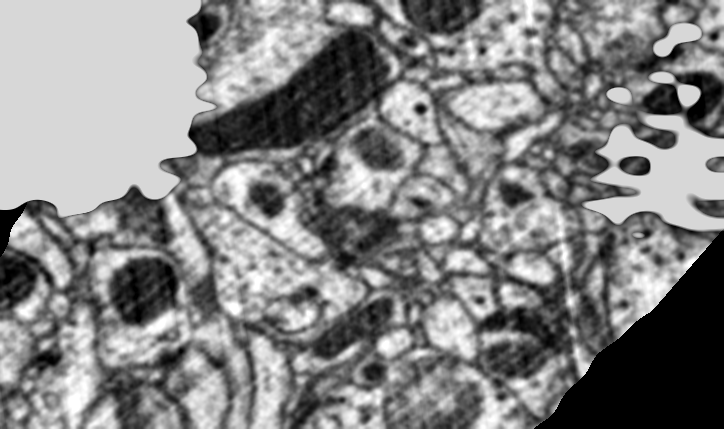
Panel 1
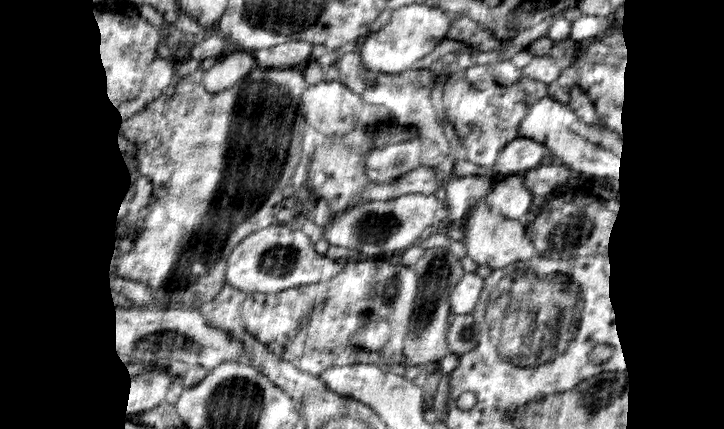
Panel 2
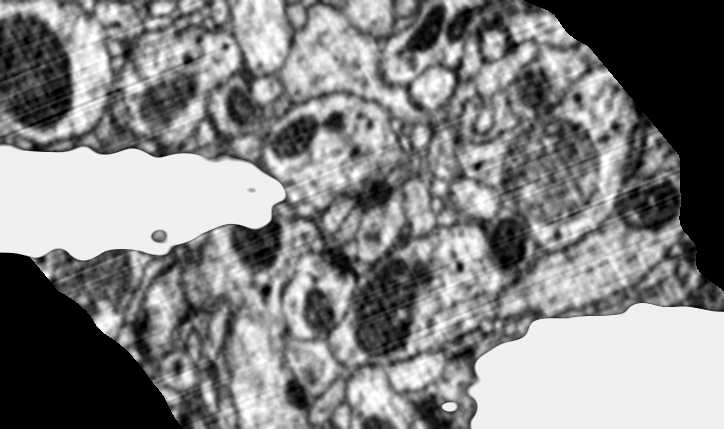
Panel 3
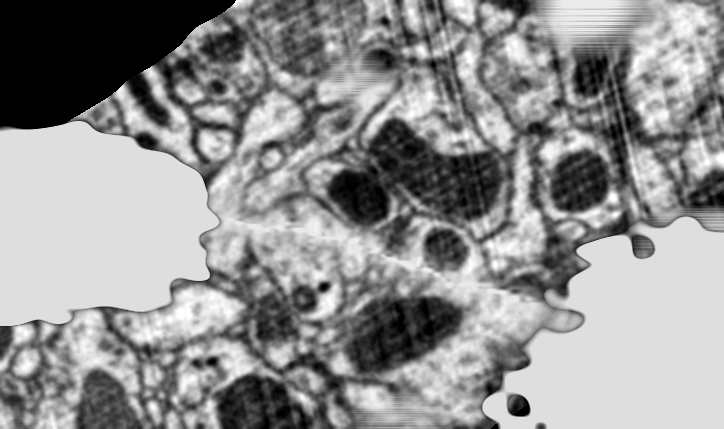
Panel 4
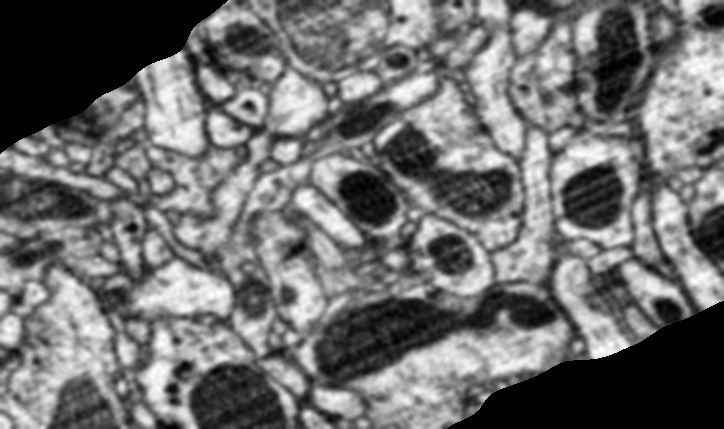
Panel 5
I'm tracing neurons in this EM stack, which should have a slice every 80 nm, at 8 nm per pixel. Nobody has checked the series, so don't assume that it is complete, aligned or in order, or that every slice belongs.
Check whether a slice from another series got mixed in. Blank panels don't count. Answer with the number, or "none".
none

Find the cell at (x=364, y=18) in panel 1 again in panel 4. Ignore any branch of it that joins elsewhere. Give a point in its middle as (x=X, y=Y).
(x=368, y=397)

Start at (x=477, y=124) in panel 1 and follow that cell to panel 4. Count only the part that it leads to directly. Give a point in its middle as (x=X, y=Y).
(x=197, y=309)

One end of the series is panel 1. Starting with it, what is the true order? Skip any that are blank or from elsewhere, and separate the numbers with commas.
1, 2, 5, 4, 3

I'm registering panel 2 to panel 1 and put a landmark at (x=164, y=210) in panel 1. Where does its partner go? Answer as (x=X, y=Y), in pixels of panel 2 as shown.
(x=205, y=336)

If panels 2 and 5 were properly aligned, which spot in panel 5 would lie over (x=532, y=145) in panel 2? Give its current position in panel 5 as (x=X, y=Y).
(x=202, y=124)

